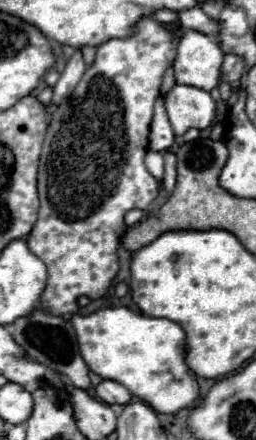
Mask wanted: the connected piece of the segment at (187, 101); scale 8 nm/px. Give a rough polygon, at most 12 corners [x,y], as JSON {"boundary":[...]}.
{"boundary":[[177,84],[167,94],[173,132],[205,130],[215,118],[209,92]]}

